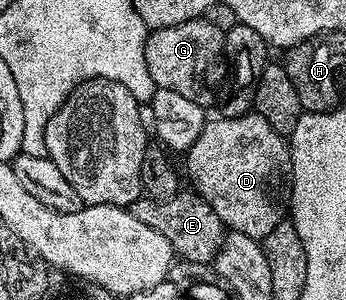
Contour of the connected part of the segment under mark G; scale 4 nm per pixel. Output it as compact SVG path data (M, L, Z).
M205 18L189 20L176 26L153 29L146 37L144 58L148 66L148 74L159 88L176 90L176 94L184 94L184 98L192 98L192 102L210 106L214 96L205 84L206 71L210 63L224 52L224 33L216 30Z

